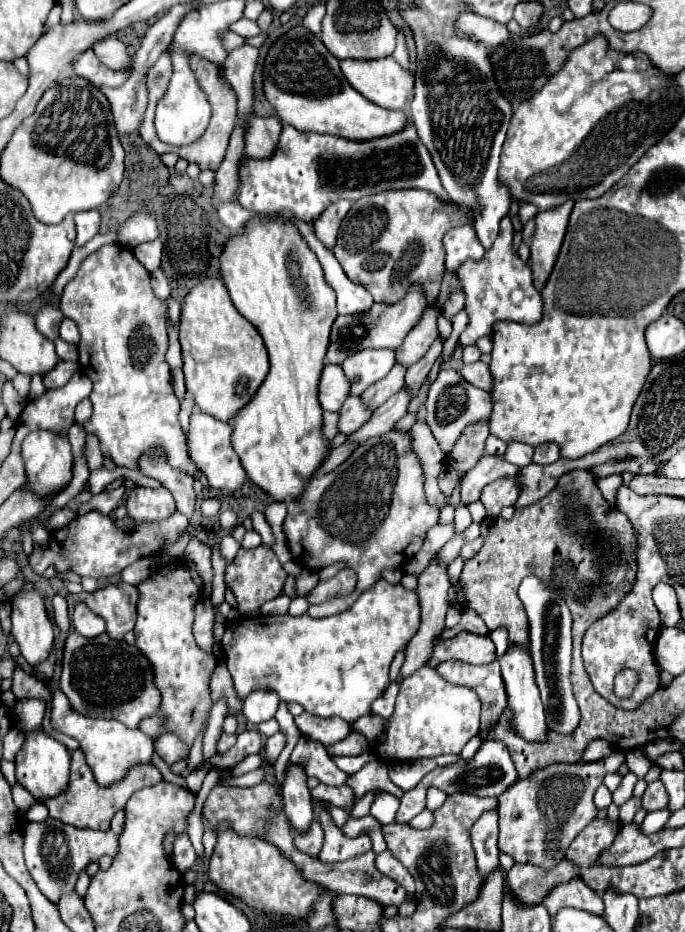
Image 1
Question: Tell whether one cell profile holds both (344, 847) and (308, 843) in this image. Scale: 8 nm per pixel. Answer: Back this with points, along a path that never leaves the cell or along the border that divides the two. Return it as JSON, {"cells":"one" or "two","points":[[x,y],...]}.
{"cells":"two","points":[[315,821],[318,821],[321,824],[322,830],[324,831],[324,843],[318,858]]}

